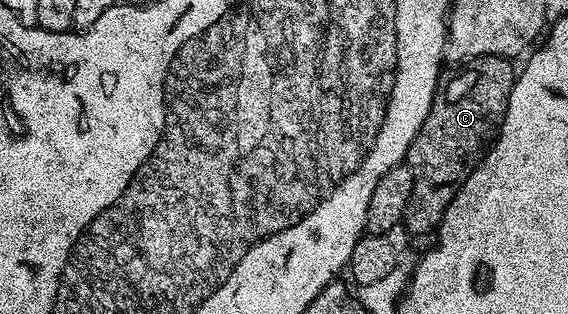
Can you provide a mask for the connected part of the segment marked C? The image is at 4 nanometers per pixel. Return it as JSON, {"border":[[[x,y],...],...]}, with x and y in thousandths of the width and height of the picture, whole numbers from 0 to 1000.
{"border":[[[847,175],[826,191],[792,255],[780,261],[764,303],[754,373],[746,398],[732,424],[725,462],[718,475],[711,519],[725,538],[729,586],[722,637],[715,656],[715,675],[708,694],[717,736],[724,752],[750,748],[769,739],[775,704],[806,605],[817,589],[817,576],[842,532],[864,455],[870,452],[877,408],[894,334],[898,283],[908,248],[908,213],[889,175]]]}

